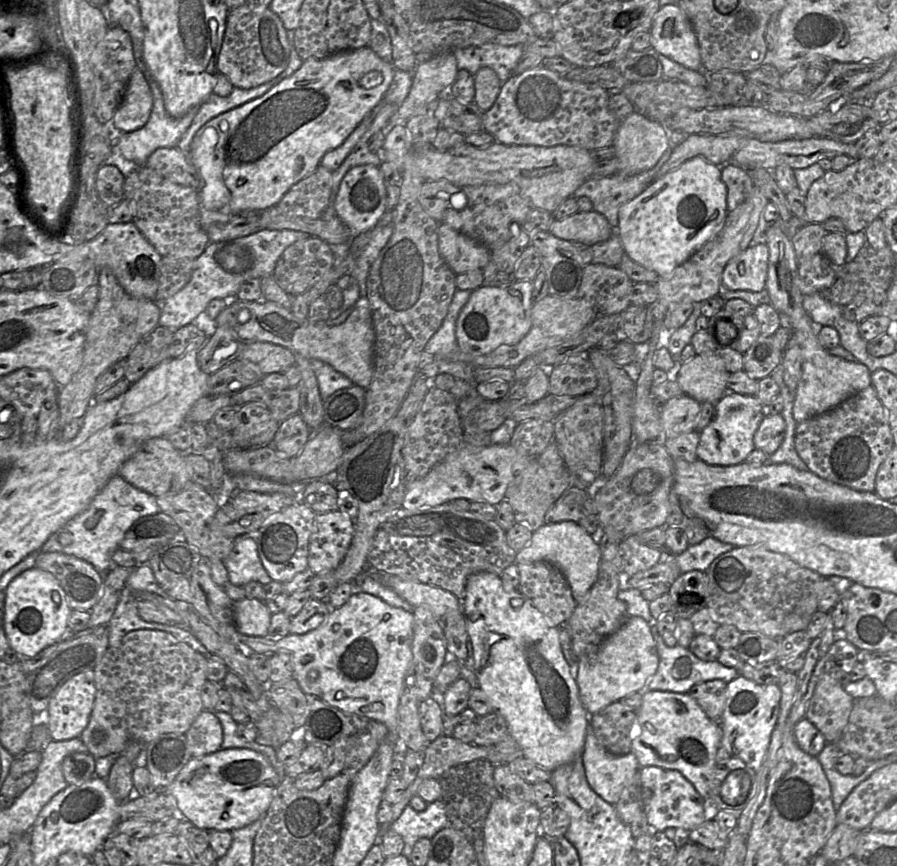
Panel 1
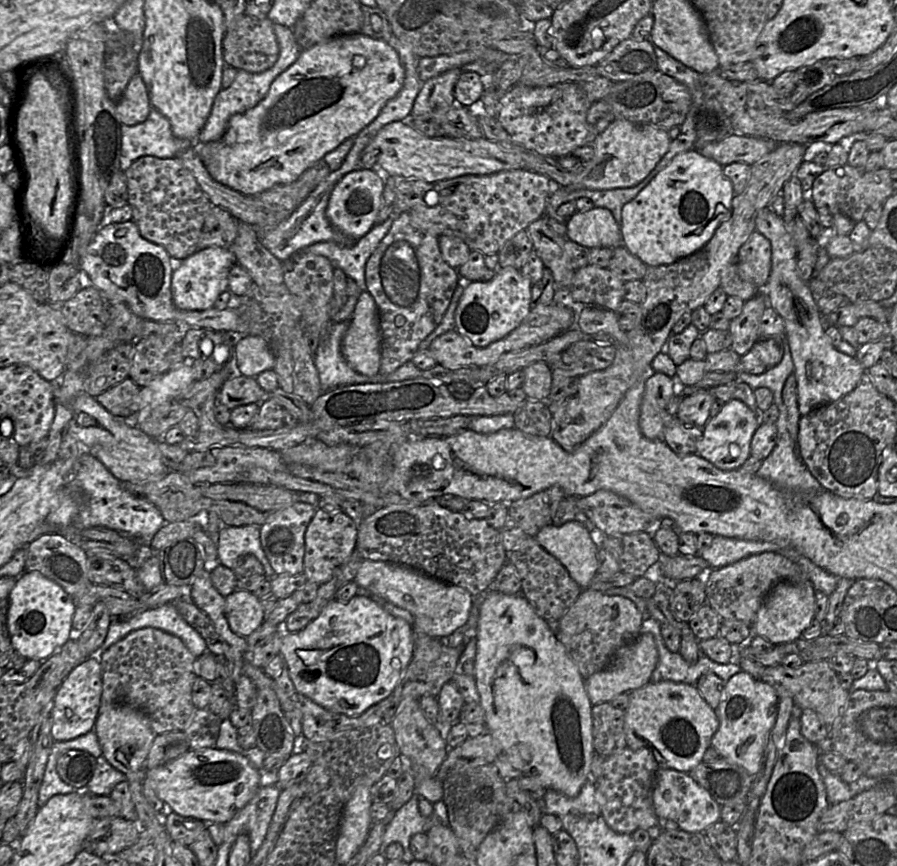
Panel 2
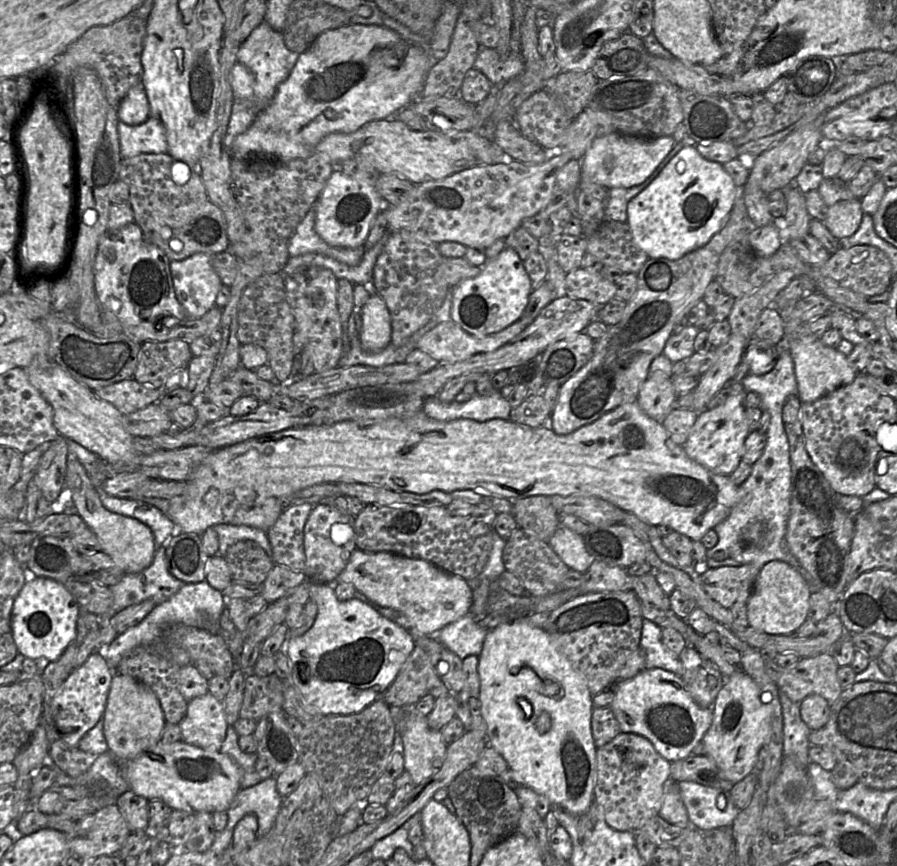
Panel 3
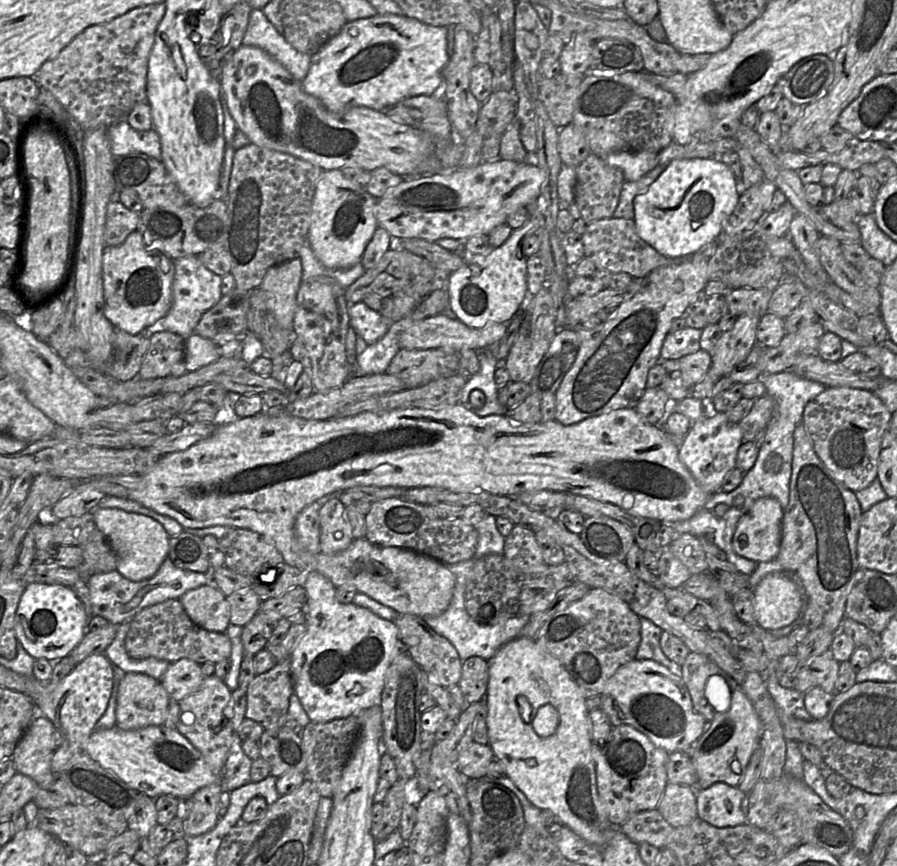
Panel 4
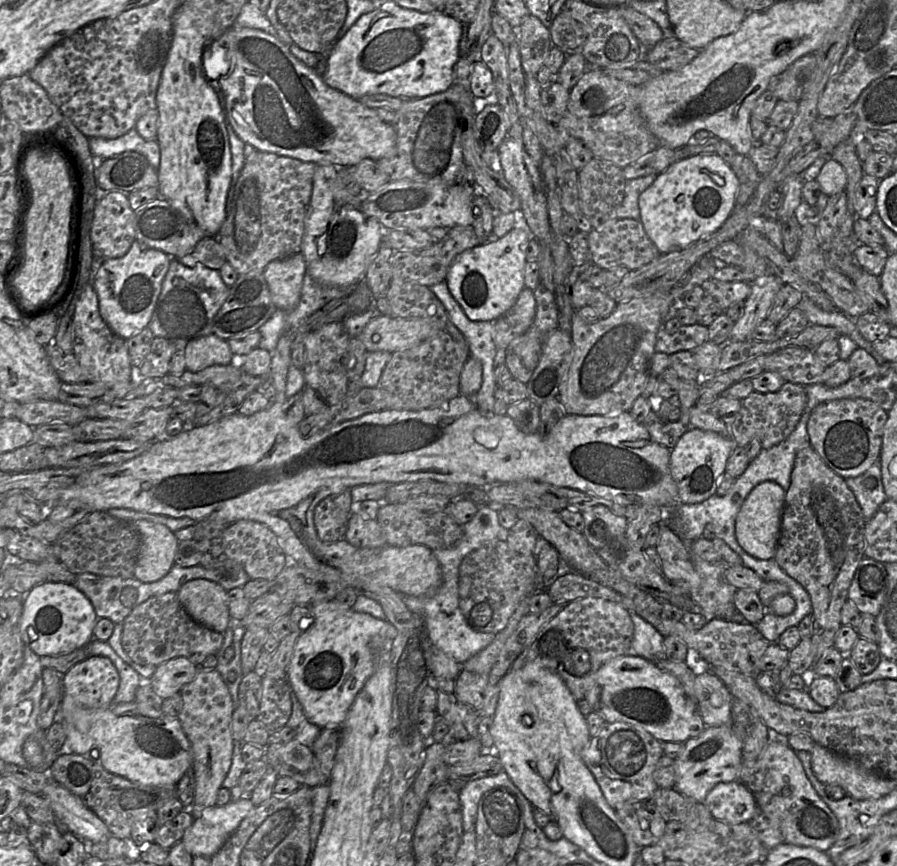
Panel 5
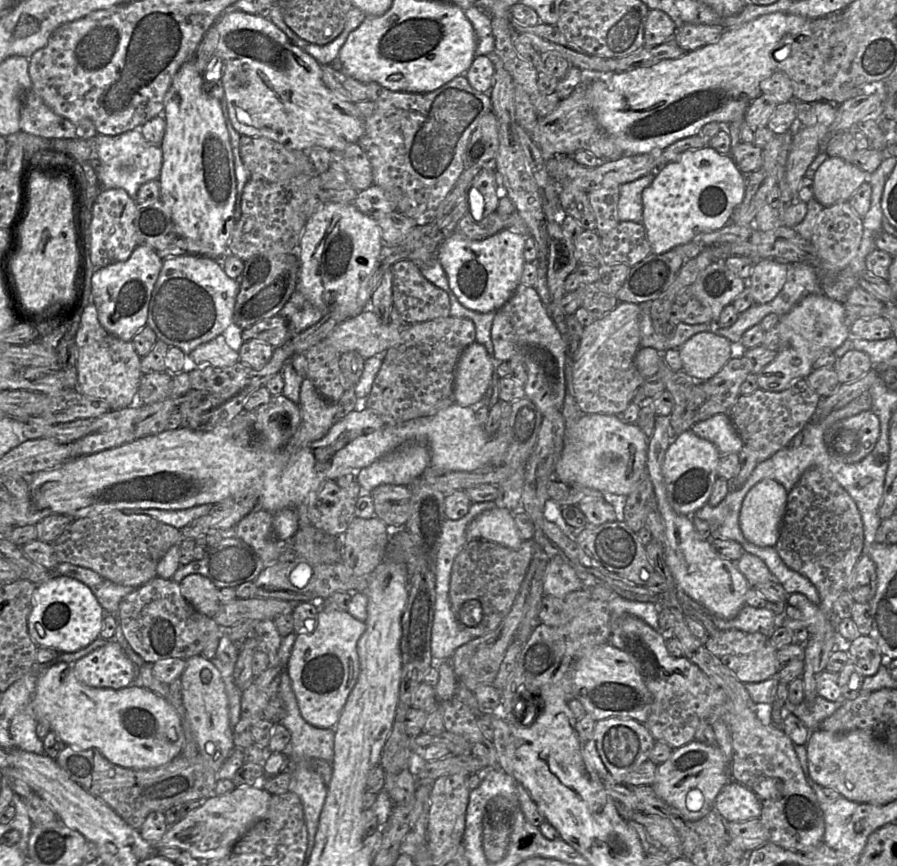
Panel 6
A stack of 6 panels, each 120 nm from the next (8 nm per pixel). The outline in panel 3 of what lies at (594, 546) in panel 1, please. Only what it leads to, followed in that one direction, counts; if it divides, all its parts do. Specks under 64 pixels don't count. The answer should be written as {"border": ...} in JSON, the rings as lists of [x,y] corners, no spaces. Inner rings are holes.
{"border":[[[560,526],[548,541],[549,546],[572,570],[585,573],[594,558],[585,547],[583,536]]]}

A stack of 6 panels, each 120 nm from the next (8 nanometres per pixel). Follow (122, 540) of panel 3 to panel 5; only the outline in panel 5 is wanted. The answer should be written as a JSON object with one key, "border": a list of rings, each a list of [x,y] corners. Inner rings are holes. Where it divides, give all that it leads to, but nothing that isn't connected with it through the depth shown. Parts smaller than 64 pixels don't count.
{"border":[[[149,520],[131,523],[141,538],[134,578],[145,583],[158,581],[174,566],[179,540],[163,524]]]}

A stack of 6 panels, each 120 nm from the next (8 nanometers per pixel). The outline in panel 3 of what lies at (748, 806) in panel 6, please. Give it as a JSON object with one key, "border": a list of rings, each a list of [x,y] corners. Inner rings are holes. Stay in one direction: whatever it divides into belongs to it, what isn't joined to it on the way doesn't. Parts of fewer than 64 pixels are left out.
{"border":[[[690,781],[677,782],[677,785],[688,812],[689,826],[703,830],[732,827],[741,810],[733,804],[730,792]],[[720,794],[726,795],[727,805],[723,810],[717,807]]]}

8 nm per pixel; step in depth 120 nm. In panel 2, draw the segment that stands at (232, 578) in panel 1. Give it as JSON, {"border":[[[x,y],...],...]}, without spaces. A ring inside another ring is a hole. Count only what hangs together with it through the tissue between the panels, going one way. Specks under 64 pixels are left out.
{"border":[[[222,525],[217,537],[217,554],[219,562],[231,570],[235,569],[240,557],[252,554],[262,564],[266,579],[276,575],[262,549],[260,527],[256,525]]]}

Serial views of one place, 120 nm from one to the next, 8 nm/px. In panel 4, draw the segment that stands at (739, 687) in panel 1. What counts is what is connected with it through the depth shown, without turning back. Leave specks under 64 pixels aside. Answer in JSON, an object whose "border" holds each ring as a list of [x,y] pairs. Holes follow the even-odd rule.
{"border":[[[739,689],[731,694],[729,708],[717,712],[714,719],[708,723],[705,731],[693,745],[691,759],[698,774],[698,784],[692,787],[705,789],[717,782],[726,783],[732,787],[740,784],[753,752],[759,747],[761,736],[761,721],[752,703]]]}

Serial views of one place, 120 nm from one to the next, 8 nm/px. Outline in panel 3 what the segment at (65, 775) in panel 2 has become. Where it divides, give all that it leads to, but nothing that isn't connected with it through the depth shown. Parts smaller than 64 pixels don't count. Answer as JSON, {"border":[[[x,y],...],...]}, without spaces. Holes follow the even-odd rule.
{"border":[[[61,739],[49,744],[49,756],[53,765],[70,777],[83,775],[93,764],[98,755],[71,748]]]}

